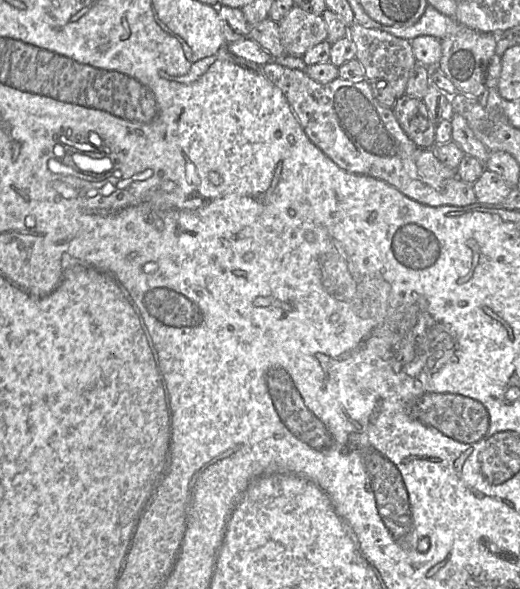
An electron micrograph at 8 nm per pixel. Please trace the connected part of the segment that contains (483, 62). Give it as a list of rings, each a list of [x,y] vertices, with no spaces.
[[[458,23],[458,31],[441,39],[441,58],[438,68],[453,83],[458,93],[479,97],[485,91],[485,71],[495,54],[497,37]]]

